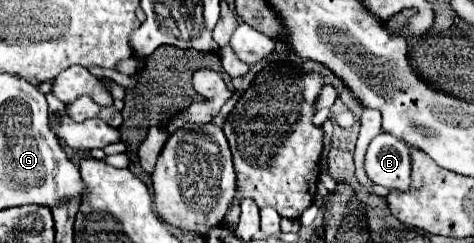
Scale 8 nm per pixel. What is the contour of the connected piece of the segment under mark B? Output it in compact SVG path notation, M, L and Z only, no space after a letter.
M380 133L372 139L366 151L366 173L368 177L386 189L410 191L412 189L412 161L404 141Z

